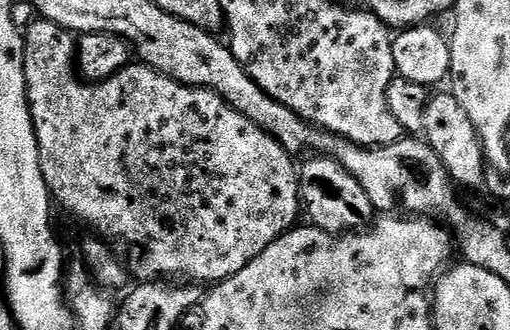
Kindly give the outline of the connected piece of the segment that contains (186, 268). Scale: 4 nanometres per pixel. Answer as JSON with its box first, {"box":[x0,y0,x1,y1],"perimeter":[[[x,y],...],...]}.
{"box":[24,17,303,284],"perimeter":[[[35,17],[33,21],[34,23],[24,30],[24,80],[32,112],[32,124],[36,128],[36,144],[40,148],[40,172],[44,172],[44,180],[57,205],[59,202],[72,217],[79,218],[86,226],[91,226],[98,233],[95,235],[99,239],[131,246],[128,270],[133,277],[134,274],[138,277],[139,283],[159,280],[185,280],[190,284],[223,282],[236,276],[236,272],[248,268],[248,264],[252,264],[252,260],[256,260],[256,256],[260,256],[260,252],[264,252],[268,244],[294,229],[303,209],[302,195],[298,192],[296,162],[271,134],[264,132],[264,128],[248,120],[248,116],[236,112],[236,108],[232,108],[216,92],[185,86],[145,64],[131,64],[107,82],[87,84],[76,69],[75,35],[60,28],[60,24],[52,24],[52,20],[47,18]]]}

